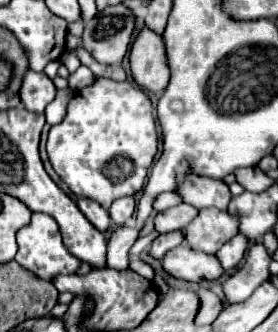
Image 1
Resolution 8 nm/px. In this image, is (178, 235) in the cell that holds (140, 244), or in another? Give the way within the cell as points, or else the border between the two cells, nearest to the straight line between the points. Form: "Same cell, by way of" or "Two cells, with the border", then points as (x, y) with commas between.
Two cells, with the border (149, 249), (152, 245), (152, 242), (154, 242), (154, 240), (156, 240), (156, 238), (158, 238), (160, 234)

